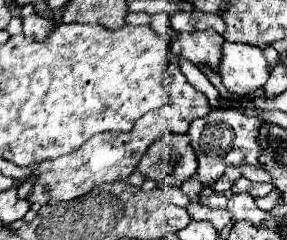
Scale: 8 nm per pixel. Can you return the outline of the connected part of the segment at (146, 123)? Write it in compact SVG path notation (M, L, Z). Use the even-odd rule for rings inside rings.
M176 62L168 64L162 76L162 84L170 96L168 104L164 104L158 110L152 110L144 114L130 132L102 132L94 134L86 144L82 144L78 150L54 158L54 160L44 160L40 162L34 170L32 176L36 182L32 184L32 190L28 194L28 202L38 202L38 204L60 204L68 200L76 200L84 194L88 194L94 186L106 184L106 182L118 182L126 180L138 166L142 154L148 150L148 146L154 142L154 138L166 136L166 134L186 134L190 128L190 122L196 118L202 118L210 112L208 100L202 92L198 92L182 74L180 66Z

